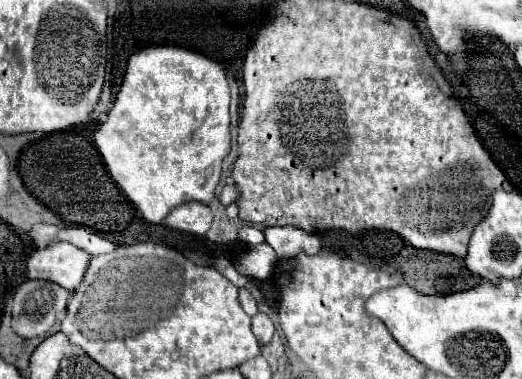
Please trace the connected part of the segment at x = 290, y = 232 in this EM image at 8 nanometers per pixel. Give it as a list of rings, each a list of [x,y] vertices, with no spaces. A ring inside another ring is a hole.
[[[267,227],[265,241],[273,247],[279,261],[291,259],[299,253],[315,255],[321,249],[321,241],[317,235],[311,235],[293,227]]]

